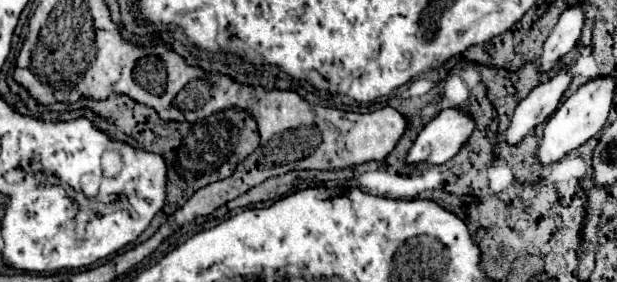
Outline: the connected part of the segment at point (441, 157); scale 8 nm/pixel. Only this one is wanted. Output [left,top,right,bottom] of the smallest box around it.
[408,108,476,164]

